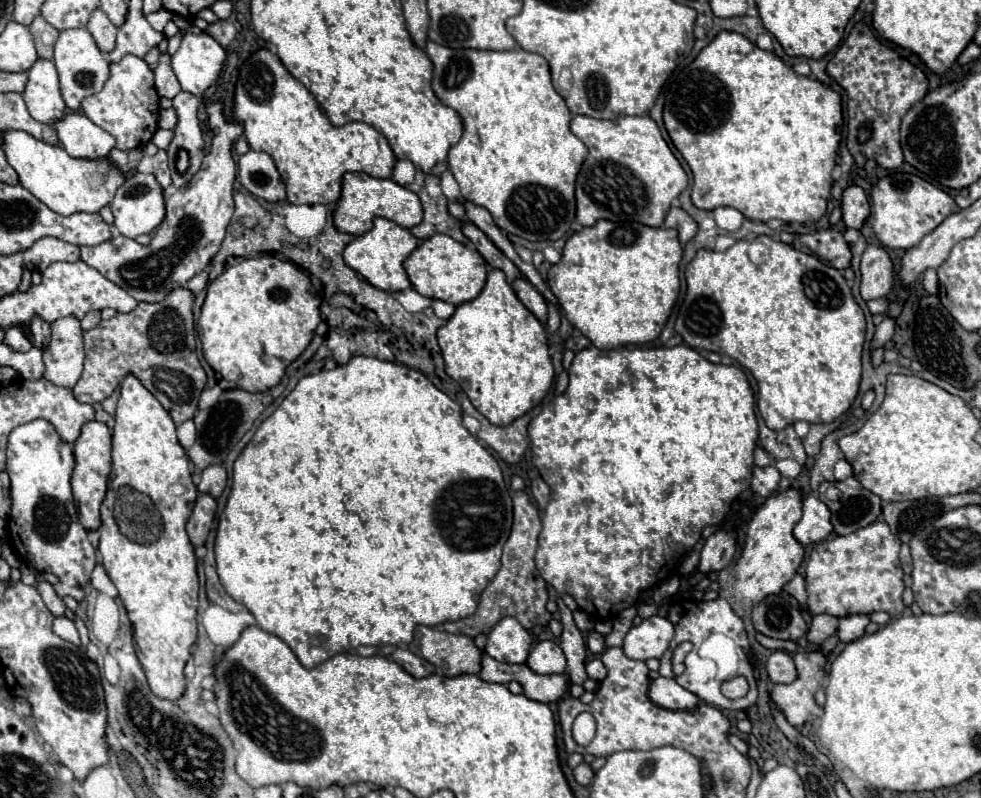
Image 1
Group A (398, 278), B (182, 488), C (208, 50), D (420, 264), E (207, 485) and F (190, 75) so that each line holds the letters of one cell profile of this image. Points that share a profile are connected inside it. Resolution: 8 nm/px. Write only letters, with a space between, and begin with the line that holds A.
A
B
C F
D
E

